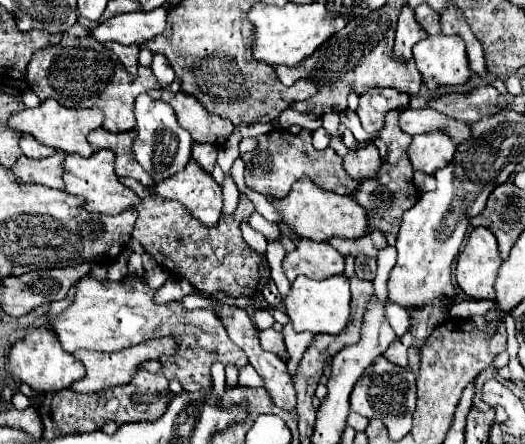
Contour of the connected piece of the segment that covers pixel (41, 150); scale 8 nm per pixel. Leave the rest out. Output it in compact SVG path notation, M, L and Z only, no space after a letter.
M24 133L24 135L20 137L20 149L22 149L22 153L24 153L26 157L32 157L32 159L40 159L40 157L48 157L48 155L56 153L54 149L40 145L40 143L38 143L32 135L28 135L28 133Z

